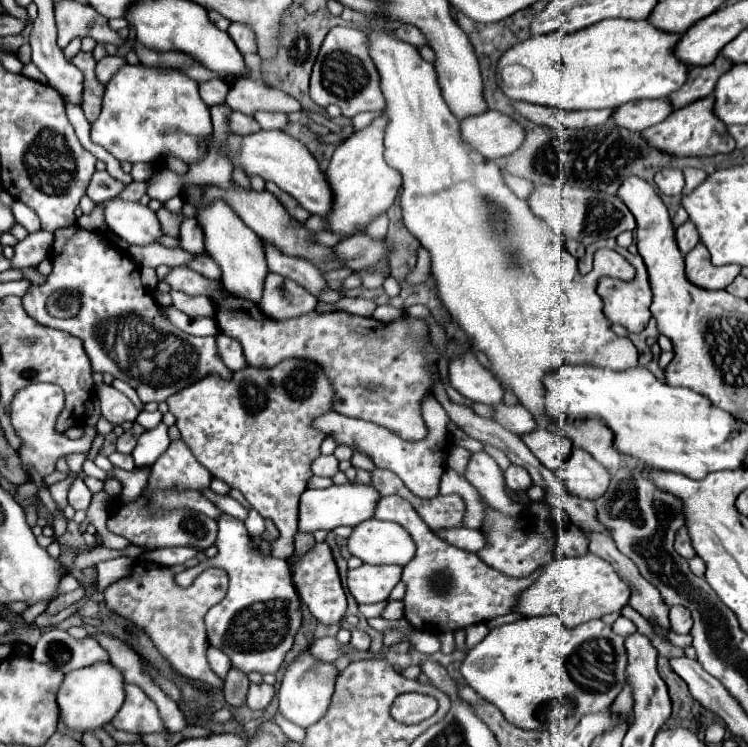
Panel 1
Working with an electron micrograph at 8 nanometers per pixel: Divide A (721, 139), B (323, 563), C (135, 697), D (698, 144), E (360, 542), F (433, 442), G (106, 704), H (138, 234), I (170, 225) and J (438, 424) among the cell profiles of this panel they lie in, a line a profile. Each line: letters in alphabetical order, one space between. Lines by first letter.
A D
B
C
E
F J
G
H
I

